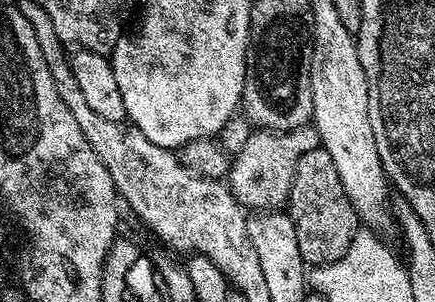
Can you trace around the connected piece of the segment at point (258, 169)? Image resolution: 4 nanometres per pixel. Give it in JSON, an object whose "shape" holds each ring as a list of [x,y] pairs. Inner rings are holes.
{"shape":[[[311,124],[288,132],[252,131],[241,152],[230,161],[229,187],[235,201],[243,205],[244,209],[256,213],[282,209],[291,199],[291,187],[295,182],[295,171],[301,154],[320,147],[320,144],[319,131]]]}

